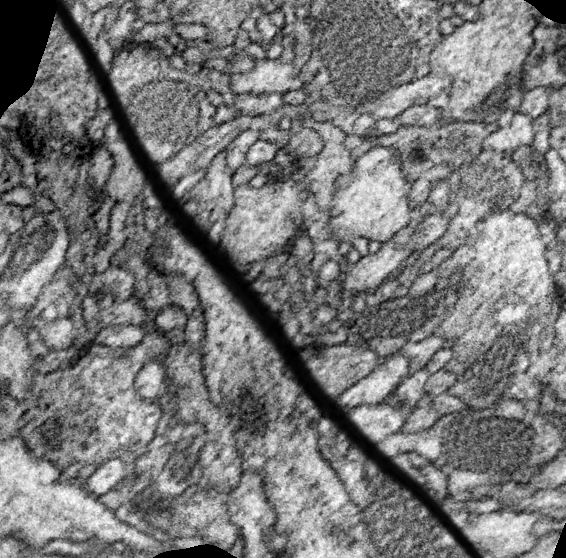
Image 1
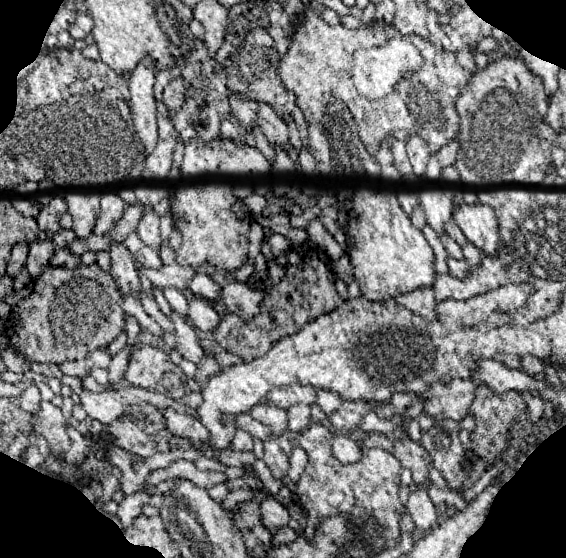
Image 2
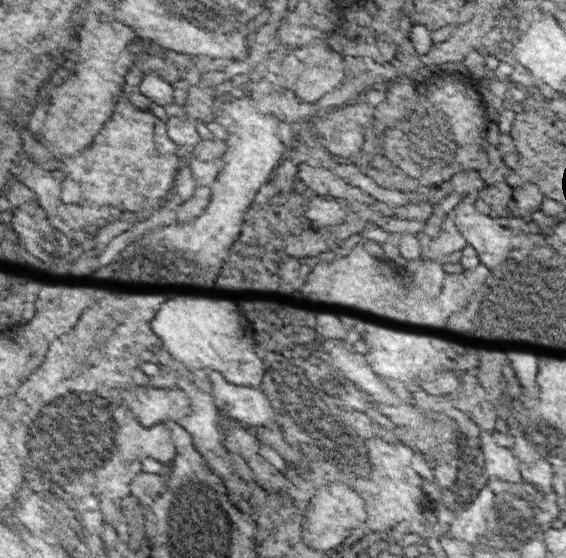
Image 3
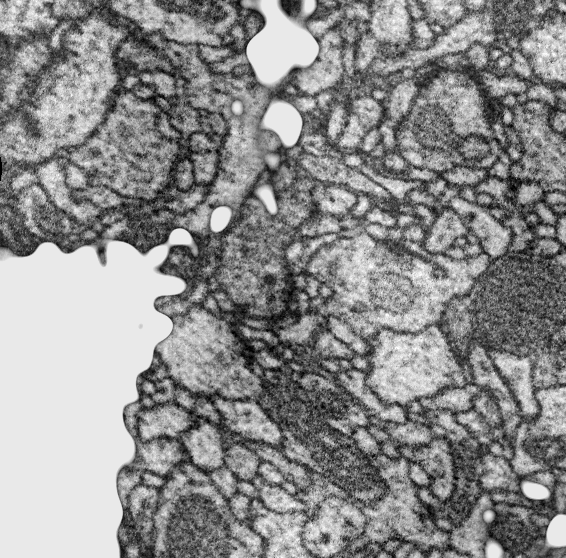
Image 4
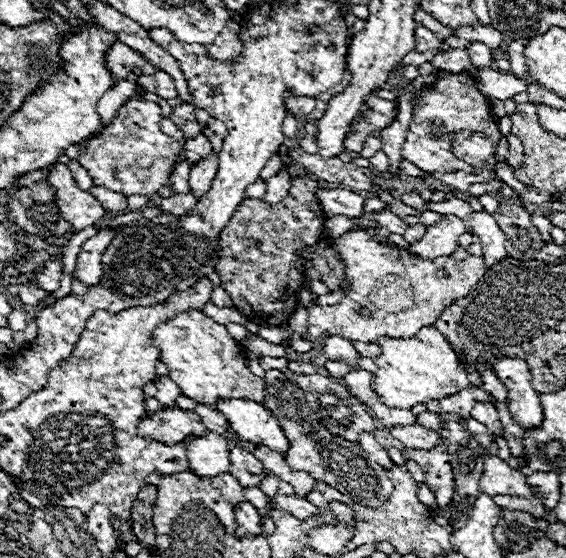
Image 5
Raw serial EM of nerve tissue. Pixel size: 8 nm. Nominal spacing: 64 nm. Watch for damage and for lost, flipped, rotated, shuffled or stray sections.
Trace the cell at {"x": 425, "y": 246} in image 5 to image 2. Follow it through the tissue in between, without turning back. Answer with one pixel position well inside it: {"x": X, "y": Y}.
{"x": 112, "y": 207}

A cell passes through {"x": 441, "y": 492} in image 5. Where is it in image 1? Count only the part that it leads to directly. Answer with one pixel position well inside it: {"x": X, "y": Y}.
{"x": 487, "y": 184}

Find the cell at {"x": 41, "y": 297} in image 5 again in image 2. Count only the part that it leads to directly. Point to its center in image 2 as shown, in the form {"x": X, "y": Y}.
{"x": 494, "y": 413}

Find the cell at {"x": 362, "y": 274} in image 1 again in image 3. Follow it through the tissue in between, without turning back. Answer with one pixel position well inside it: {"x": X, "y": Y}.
{"x": 356, "y": 366}

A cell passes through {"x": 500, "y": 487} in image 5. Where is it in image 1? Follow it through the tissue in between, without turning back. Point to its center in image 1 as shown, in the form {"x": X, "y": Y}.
{"x": 520, "y": 130}

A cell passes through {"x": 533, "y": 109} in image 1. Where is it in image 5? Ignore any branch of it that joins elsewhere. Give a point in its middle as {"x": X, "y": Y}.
{"x": 547, "y": 485}

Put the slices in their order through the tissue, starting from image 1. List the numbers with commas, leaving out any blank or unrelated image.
1, 2, 3, 4, 5

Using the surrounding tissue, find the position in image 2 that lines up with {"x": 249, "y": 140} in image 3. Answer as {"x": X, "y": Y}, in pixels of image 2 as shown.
{"x": 225, "y": 410}

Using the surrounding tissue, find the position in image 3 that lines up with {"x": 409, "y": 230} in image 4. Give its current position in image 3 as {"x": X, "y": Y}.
{"x": 407, "y": 245}

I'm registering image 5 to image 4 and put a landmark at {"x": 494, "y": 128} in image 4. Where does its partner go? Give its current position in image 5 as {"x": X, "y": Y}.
{"x": 494, "y": 128}

